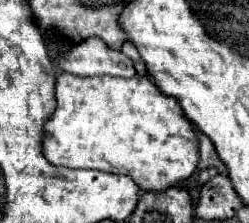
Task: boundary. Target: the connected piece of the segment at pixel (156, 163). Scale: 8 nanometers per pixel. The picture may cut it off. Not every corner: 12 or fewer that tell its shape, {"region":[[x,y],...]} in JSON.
{"region":[[101,38],[59,58],[51,164],[163,192],[197,170],[179,102]]}

